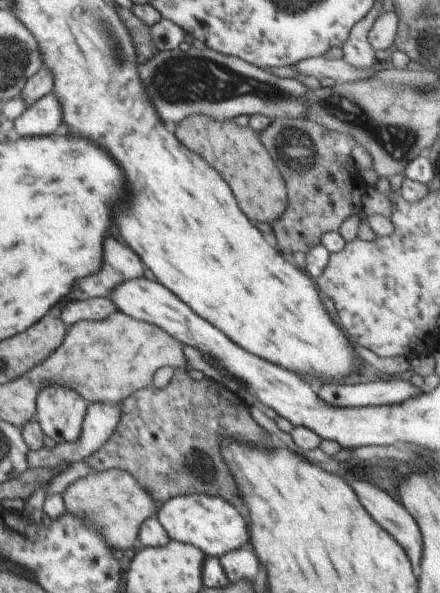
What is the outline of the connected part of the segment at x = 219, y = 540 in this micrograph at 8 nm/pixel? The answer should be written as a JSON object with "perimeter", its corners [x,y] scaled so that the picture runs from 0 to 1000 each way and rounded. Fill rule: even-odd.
{"perimeter":[[[443,831],[386,840],[359,858],[355,872],[389,911],[436,917],[484,941],[500,943],[514,931],[532,931],[564,914],[550,867],[523,847],[489,835]]]}

